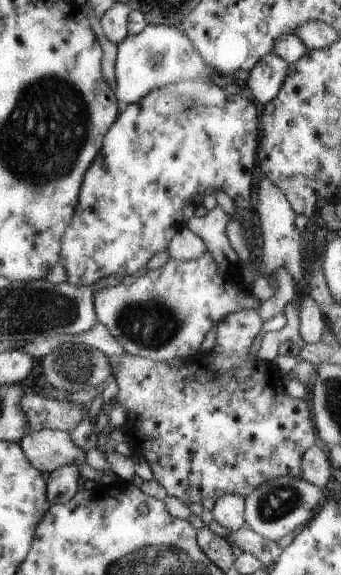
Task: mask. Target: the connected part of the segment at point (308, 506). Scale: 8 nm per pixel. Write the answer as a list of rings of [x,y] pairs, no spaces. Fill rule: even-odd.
[[[278,476],[262,482],[245,497],[246,527],[260,534],[262,538],[277,542],[288,532],[304,526],[318,512],[323,501],[322,490],[302,478]]]

